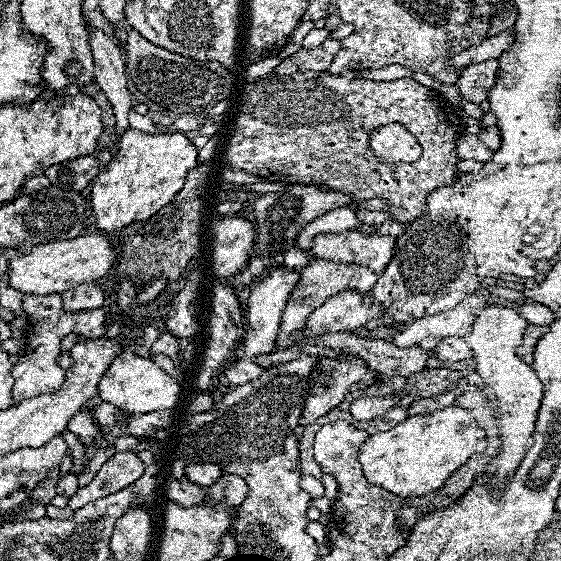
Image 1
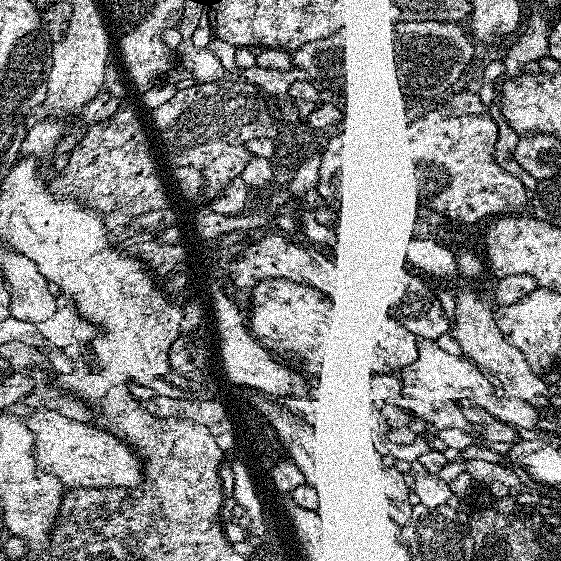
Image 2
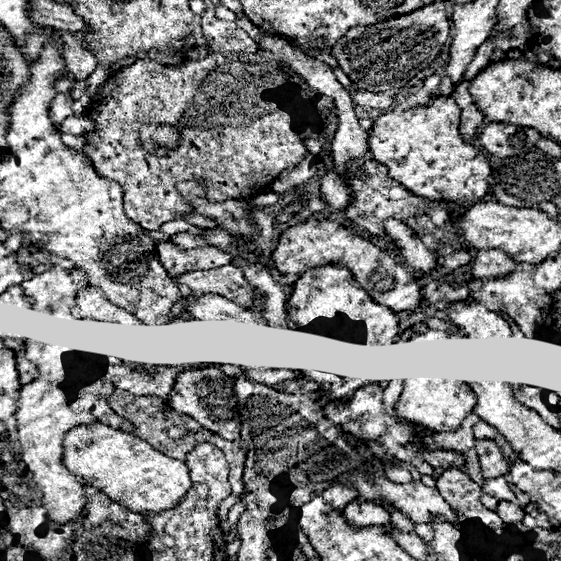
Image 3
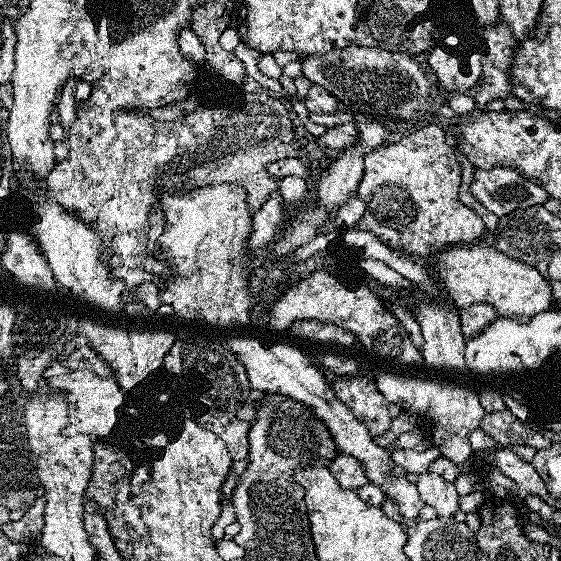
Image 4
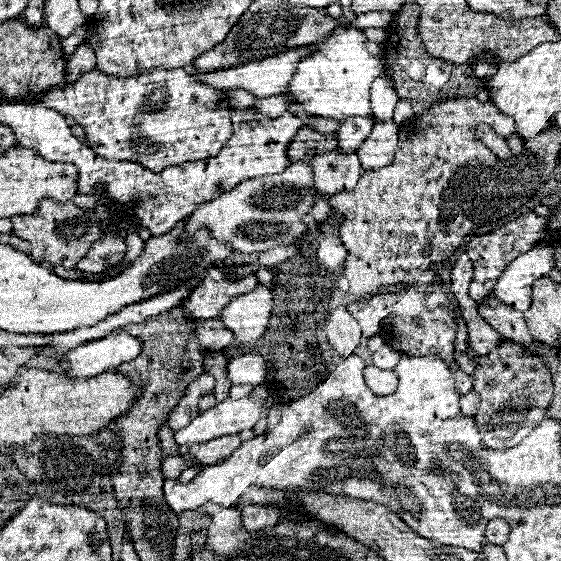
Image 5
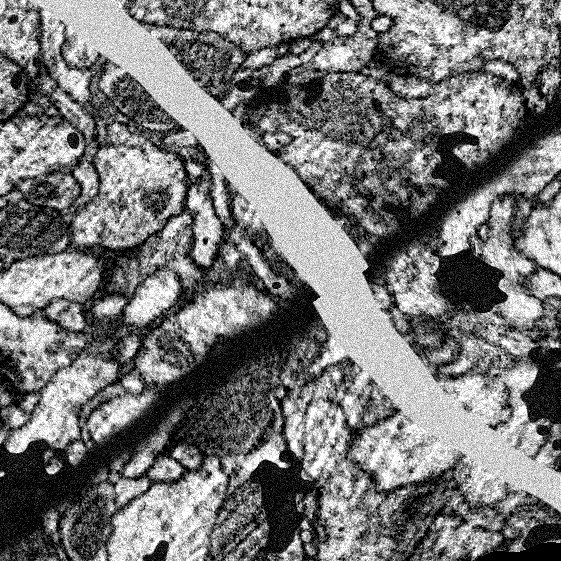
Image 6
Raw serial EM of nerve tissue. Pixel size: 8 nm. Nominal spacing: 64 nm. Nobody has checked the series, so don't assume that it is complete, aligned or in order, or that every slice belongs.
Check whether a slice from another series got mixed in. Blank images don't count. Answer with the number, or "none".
5

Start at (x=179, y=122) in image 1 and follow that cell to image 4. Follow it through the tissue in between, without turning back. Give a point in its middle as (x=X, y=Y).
(x=338, y=137)

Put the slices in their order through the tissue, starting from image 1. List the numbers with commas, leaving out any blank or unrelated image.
1, 3, 6, 2, 4

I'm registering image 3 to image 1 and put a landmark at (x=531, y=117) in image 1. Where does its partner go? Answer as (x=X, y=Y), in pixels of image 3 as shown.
(x=27, y=86)

